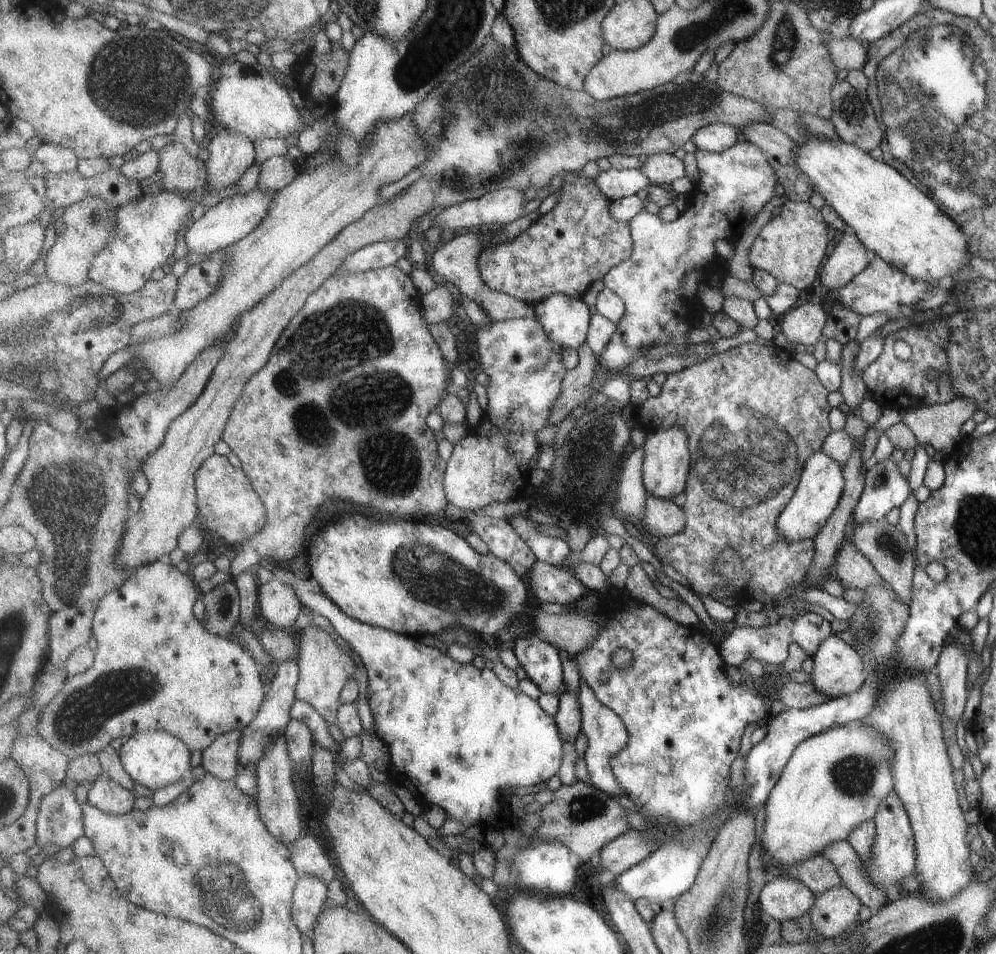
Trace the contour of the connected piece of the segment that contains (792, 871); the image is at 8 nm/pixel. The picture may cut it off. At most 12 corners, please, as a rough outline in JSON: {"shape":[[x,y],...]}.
{"shape":[[761,845],[761,868],[768,878],[798,879],[817,896],[842,881],[821,855],[781,866]]}

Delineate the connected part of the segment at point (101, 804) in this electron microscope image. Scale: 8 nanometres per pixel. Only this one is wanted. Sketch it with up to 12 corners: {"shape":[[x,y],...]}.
{"shape":[[102,775],[88,802],[110,814],[127,814],[136,797]]}

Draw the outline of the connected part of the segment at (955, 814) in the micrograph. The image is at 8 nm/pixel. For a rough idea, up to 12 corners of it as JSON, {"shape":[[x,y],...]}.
{"shape":[[897,674],[861,724],[891,740],[920,895],[971,882],[939,714]]}

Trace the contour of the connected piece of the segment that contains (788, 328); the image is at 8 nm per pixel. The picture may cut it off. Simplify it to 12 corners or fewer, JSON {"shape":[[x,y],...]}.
{"shape":[[803,304],[774,320],[791,344],[821,340],[826,314],[820,304]]}

